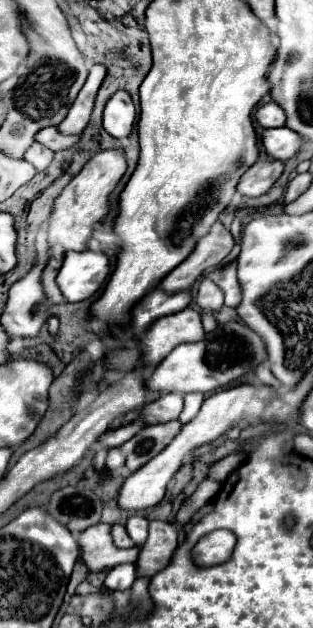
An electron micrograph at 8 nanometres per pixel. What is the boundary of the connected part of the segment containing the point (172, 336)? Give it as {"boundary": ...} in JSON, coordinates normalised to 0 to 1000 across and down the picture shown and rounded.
{"boundary":[[[597,489],[540,505],[514,505],[450,537],[450,546],[463,549],[450,581],[502,581],[553,553],[642,543],[642,537],[655,537],[655,527],[642,518],[642,502],[623,492]]]}

